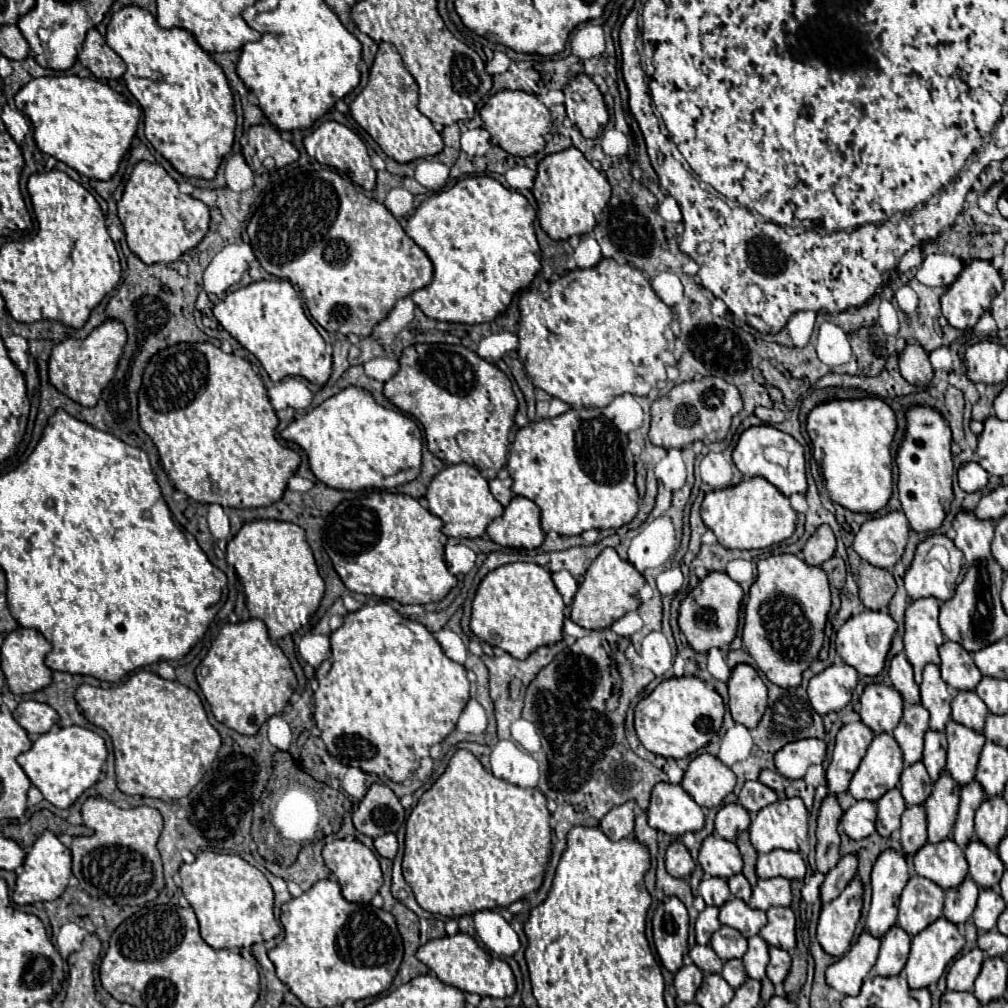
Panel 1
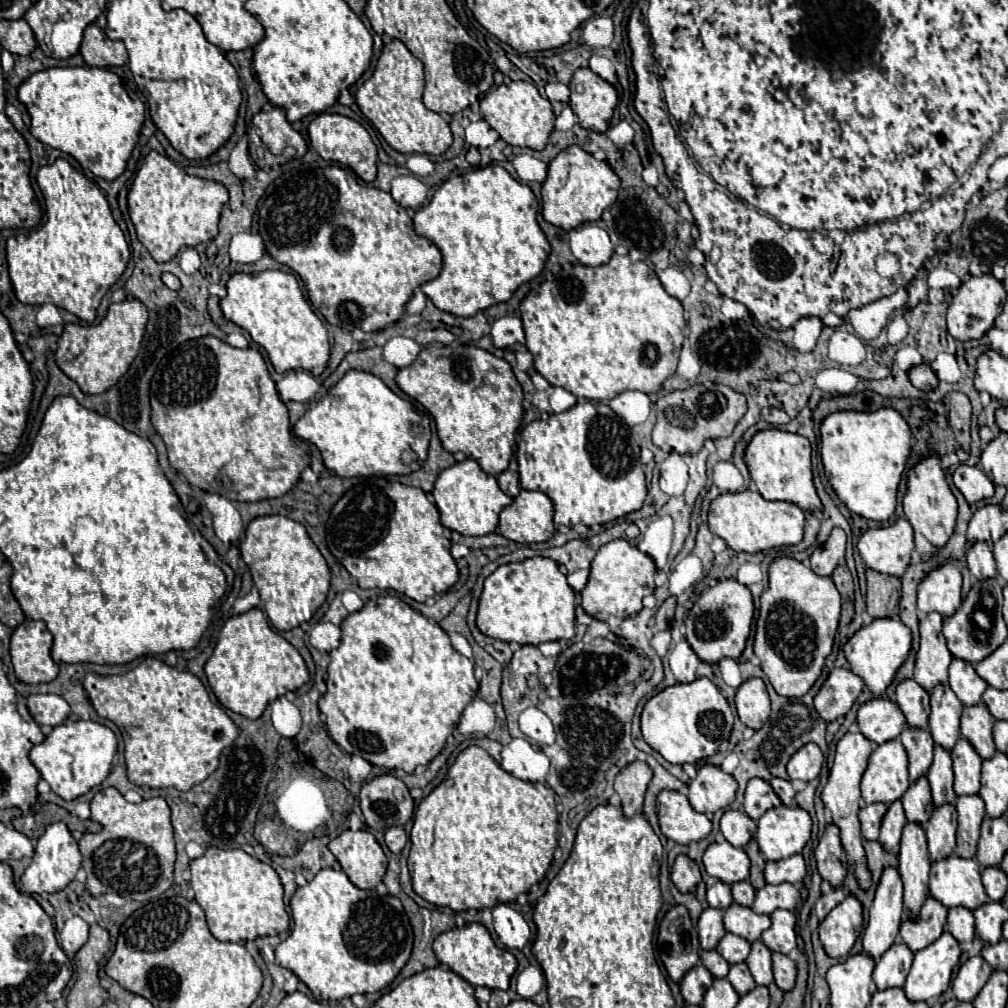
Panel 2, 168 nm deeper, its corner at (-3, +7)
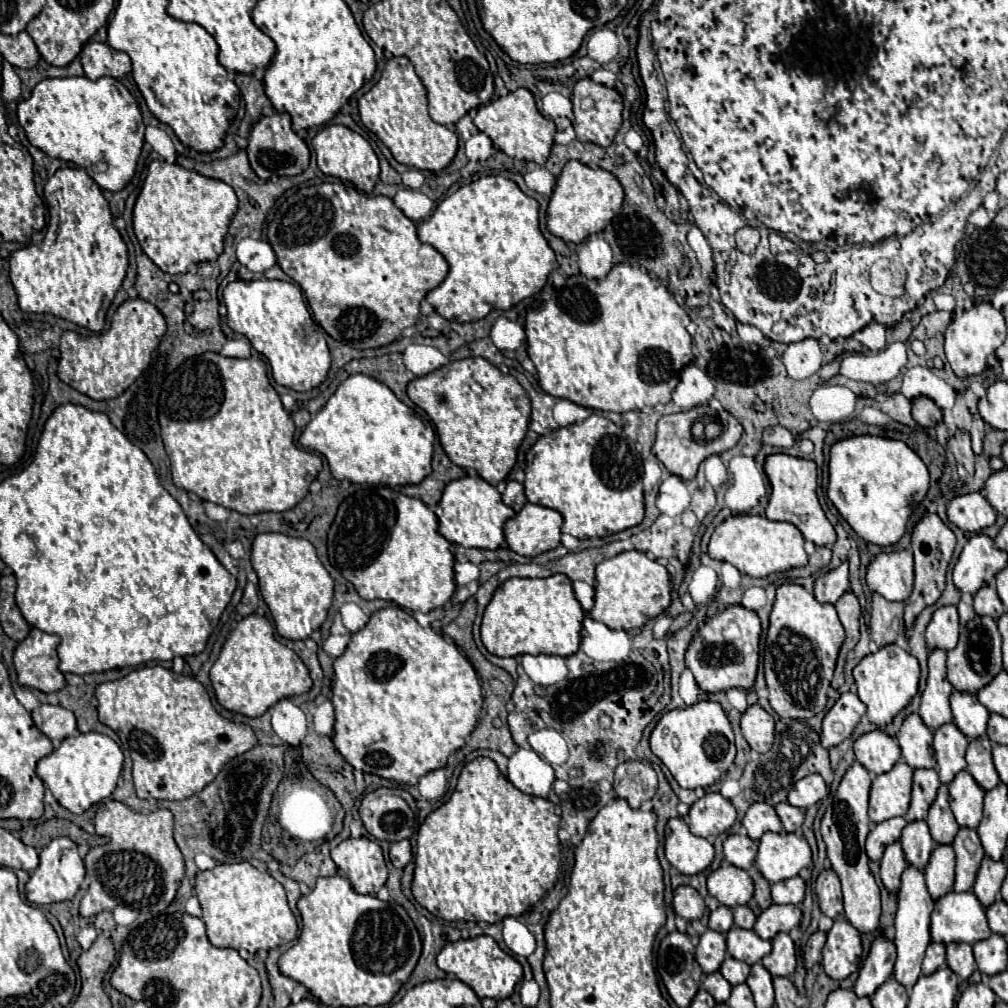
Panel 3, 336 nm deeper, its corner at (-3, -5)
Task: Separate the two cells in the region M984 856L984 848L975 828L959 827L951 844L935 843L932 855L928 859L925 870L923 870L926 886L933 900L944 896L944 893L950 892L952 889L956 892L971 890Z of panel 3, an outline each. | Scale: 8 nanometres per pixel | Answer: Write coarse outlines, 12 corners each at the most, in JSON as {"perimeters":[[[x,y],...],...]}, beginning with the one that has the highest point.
{"perimeters":[[[959,827],[953,889],[971,890],[985,856],[977,829]],[[935,843],[925,866],[933,900],[953,889],[956,855]]]}

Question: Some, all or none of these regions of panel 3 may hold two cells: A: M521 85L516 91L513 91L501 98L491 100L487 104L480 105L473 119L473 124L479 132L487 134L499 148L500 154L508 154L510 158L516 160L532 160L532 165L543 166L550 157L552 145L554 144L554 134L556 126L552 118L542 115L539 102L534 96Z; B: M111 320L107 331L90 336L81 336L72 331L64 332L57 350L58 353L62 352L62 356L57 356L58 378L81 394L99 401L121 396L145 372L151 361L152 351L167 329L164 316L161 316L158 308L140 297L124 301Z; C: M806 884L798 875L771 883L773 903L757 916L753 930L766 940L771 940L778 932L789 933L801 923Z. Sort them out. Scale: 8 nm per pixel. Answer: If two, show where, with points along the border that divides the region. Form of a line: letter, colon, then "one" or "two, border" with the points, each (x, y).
A: one
B: one
C: two, border (773, 903), (795, 903), (800, 906)

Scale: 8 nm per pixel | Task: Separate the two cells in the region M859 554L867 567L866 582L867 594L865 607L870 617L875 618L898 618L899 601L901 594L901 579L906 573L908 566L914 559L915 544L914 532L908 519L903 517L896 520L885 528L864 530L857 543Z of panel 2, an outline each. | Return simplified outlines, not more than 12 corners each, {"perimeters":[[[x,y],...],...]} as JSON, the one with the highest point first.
{"perimeters":[[[903,517],[864,530],[857,543],[867,569],[902,579],[914,559]],[[866,570],[870,617],[898,618],[901,579]]]}

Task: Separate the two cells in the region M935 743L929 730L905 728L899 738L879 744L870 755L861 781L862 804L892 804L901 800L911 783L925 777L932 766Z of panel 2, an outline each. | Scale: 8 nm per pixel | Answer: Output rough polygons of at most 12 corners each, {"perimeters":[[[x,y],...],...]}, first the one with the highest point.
{"perimeters":[[[929,730],[900,733],[908,755],[910,783],[932,766],[934,739]],[[899,738],[877,745],[862,804],[889,805],[911,785]]]}

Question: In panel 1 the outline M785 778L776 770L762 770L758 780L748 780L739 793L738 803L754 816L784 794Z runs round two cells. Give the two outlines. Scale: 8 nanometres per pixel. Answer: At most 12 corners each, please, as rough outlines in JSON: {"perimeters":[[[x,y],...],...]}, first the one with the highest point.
{"perimeters":[[[762,770],[758,780],[778,796],[784,794],[785,778],[776,770]],[[748,780],[738,803],[753,817],[780,796],[759,780]]]}

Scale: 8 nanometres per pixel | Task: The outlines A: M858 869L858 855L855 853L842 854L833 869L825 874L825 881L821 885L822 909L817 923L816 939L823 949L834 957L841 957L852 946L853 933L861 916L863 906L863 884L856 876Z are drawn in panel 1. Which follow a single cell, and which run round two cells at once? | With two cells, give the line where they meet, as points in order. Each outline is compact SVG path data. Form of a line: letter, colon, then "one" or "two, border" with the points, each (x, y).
A: two, border (856, 876), (839, 894), (822, 904)

